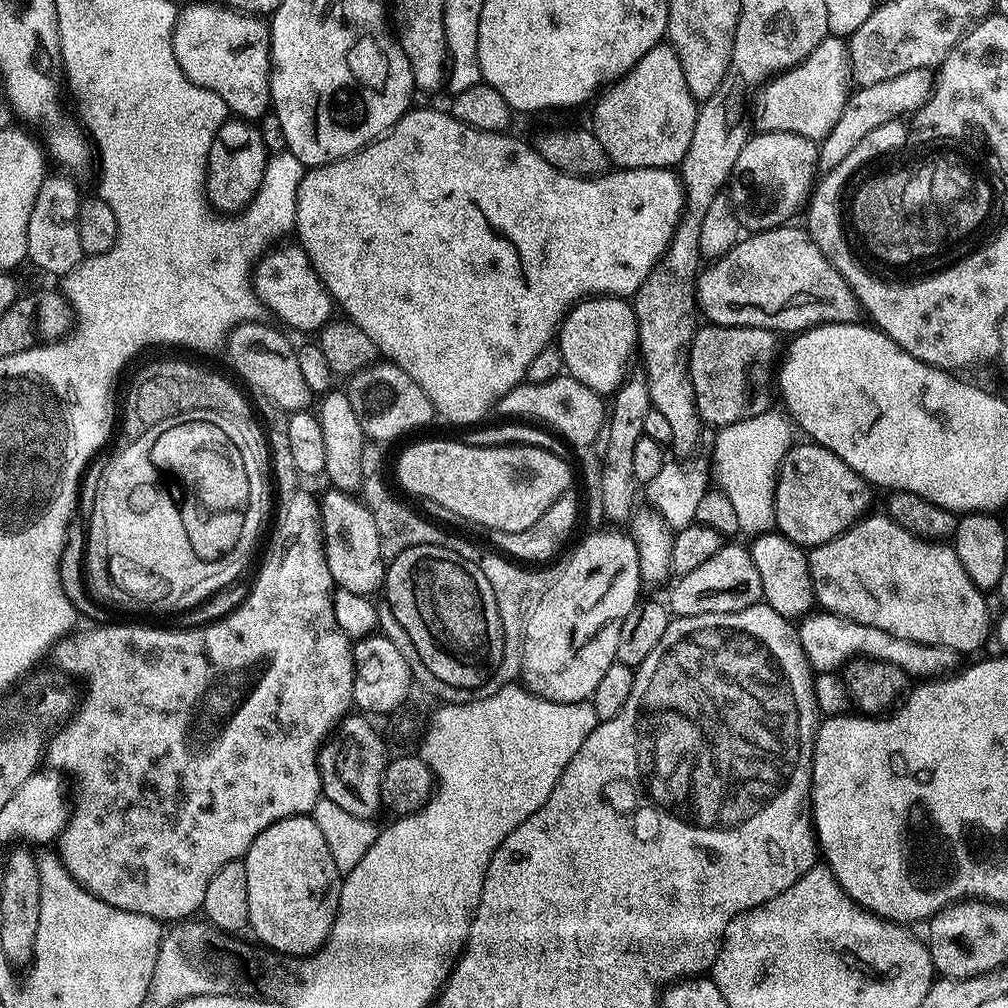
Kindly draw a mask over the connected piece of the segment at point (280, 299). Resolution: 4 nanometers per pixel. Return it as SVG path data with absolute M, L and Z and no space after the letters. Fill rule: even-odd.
M291 243L273 247L256 261L250 273L252 291L265 309L281 320L279 323L285 329L316 334L333 319L334 301L303 248L299 243Z

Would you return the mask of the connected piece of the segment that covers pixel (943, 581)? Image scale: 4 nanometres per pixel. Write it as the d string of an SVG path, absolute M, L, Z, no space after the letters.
M880 514L880 516L872 515L865 515L857 520L852 527L845 530L838 538L834 538L825 544L819 544L817 548L811 549L808 552L808 565L810 566L812 589L816 595L816 604L823 611L834 612L838 616L844 616L847 620L862 622L866 626L878 626L878 630L886 630L886 634L894 634L898 638L918 640L929 644L941 644L947 648L955 648L957 650L969 648L972 652L978 651L987 640L990 640L990 633L994 628L994 616L988 613L988 604L984 601L985 593L972 581L970 574L966 574L955 547L948 542L923 540L920 536L910 534L905 528L898 526L898 522L894 522L887 514Z

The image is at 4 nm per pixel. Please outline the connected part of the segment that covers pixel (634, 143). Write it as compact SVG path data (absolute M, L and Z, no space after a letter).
M658 43L646 54L642 54L642 58L638 58L638 62L628 73L603 89L599 100L592 114L590 130L598 138L598 142L602 142L602 150L606 150L609 161L617 169L672 170L684 161L686 150L690 150L690 140L694 138L698 101L690 94L690 86L686 84L686 74L682 72L682 62L671 43Z

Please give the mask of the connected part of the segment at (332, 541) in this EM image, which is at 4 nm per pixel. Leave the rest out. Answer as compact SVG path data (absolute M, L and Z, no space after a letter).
M328 490L325 496L319 497L319 502L324 553L333 585L367 597L371 597L372 592L379 593L384 583L386 561L380 553L378 526L374 526L370 510L355 495L339 490Z

